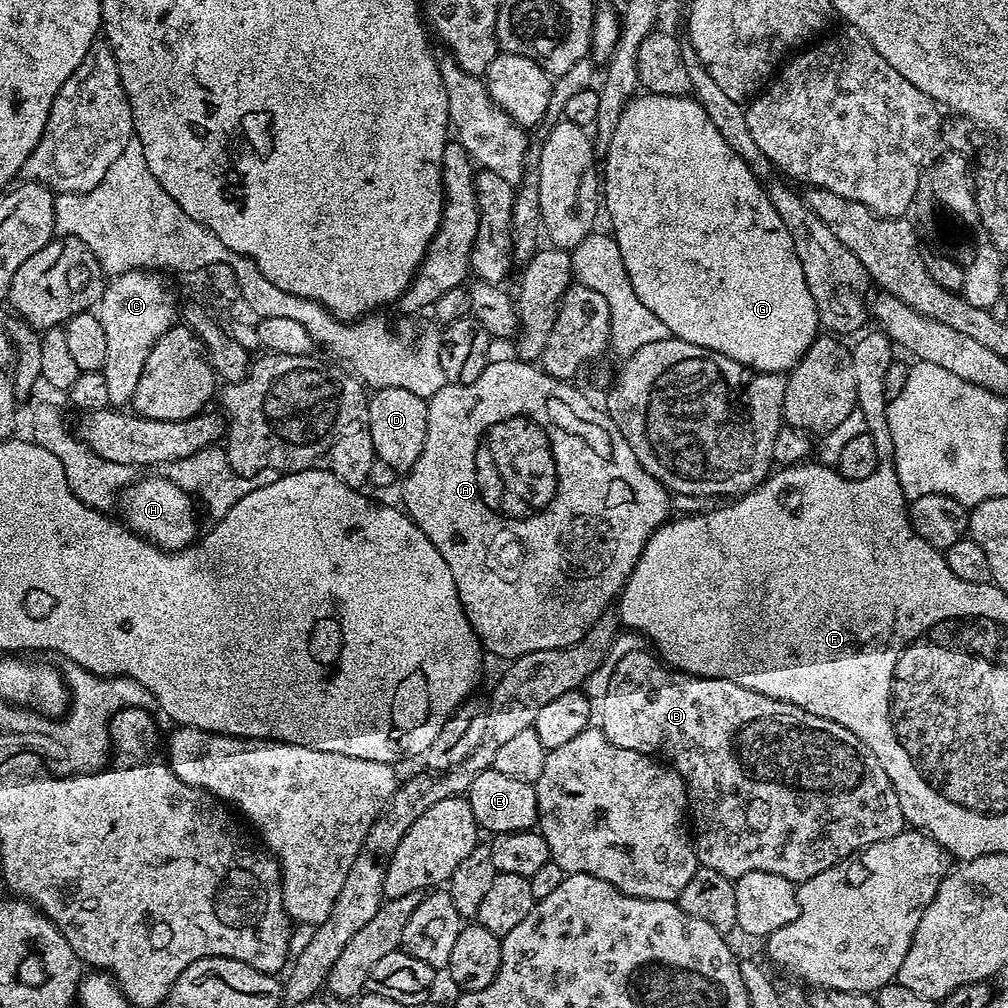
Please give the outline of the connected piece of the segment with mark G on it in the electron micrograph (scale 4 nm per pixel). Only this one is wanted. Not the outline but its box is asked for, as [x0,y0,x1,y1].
[602,92,822,374]

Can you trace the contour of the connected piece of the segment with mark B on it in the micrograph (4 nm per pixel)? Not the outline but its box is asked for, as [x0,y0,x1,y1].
[599,651,906,882]

